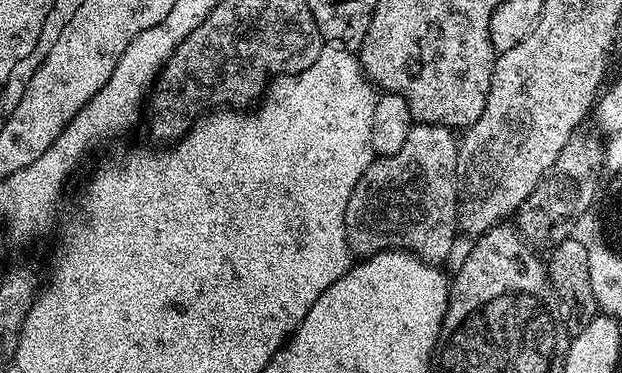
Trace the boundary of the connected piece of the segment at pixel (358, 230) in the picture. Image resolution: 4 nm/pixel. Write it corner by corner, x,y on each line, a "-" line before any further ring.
416,123
398,153
377,158
368,166
366,173
362,173
358,185
354,185
354,193
350,193
350,201
346,201
344,218
348,250
353,256
367,257
399,249
411,251
433,265
443,264
458,236
455,176
458,169
458,139
452,135
455,135
453,128
441,127
439,123

